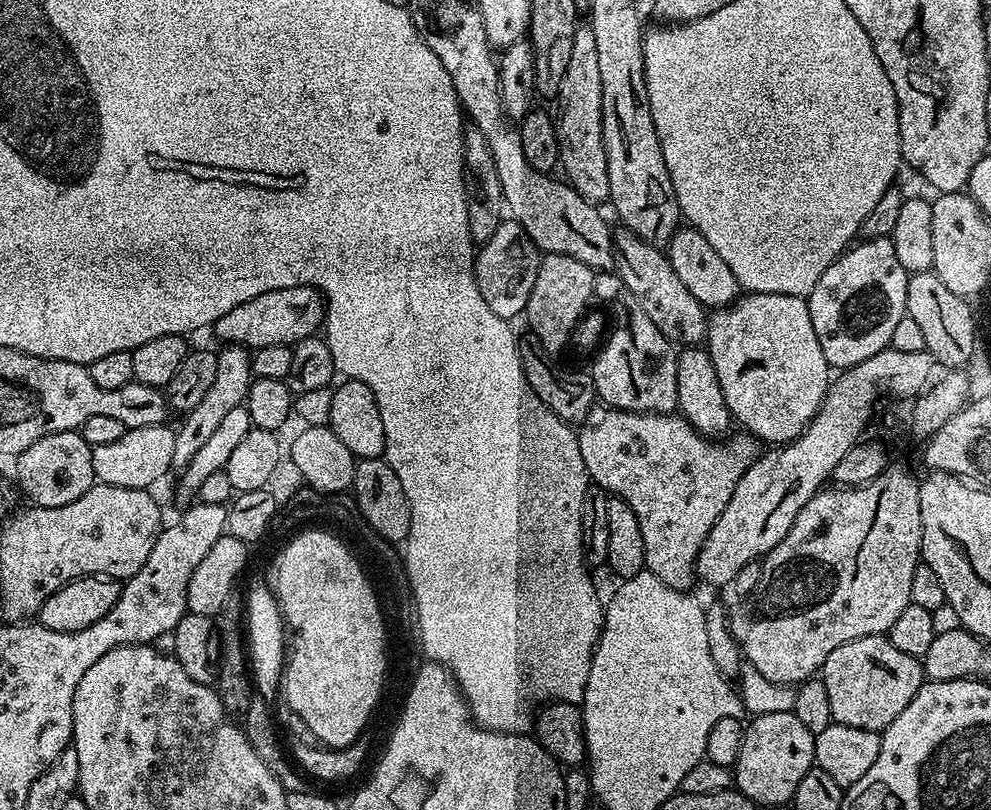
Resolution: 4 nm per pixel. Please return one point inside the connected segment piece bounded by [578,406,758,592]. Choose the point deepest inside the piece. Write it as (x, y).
(677, 481)

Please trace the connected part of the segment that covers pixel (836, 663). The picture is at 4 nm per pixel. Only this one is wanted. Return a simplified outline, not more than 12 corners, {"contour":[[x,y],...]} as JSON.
{"contour":[[887,635],[854,638],[822,669],[830,714],[883,733],[925,683]]}

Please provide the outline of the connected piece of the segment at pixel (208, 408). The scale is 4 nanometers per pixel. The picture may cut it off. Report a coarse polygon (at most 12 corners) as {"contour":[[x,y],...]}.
{"contour":[[249,349],[216,352],[202,402],[175,429],[173,465],[188,464],[254,379]]}

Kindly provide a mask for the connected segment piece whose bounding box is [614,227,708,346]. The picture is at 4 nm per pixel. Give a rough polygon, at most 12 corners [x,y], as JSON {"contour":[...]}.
{"contour":[[629,228],[615,271],[676,346],[708,335],[703,304],[667,255]]}

